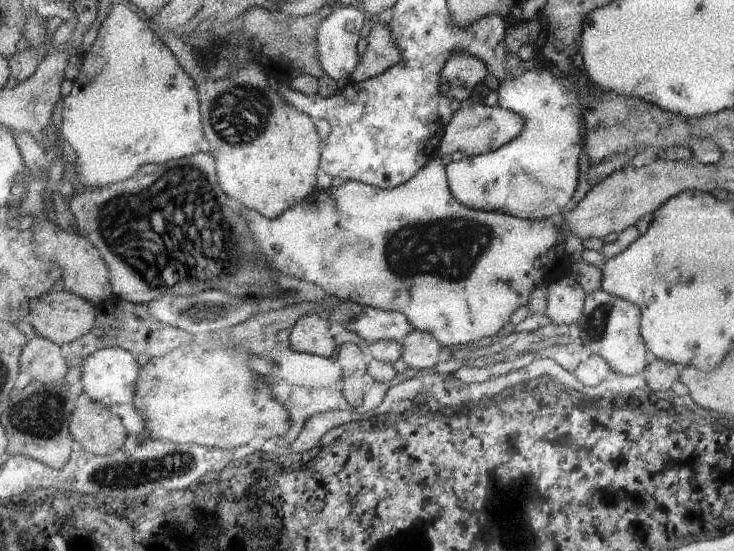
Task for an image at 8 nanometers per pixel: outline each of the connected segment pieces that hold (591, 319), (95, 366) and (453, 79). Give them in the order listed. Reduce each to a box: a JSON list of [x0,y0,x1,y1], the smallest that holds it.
[[576,288,650,376],[80,348,144,404],[440,52,487,109]]

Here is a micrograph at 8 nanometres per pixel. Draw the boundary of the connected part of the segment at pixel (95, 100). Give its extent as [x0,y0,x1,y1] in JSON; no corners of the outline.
[59,2,205,188]

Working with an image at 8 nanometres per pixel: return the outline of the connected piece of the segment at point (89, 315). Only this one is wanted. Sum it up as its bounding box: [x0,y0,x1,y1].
[29,290,95,347]

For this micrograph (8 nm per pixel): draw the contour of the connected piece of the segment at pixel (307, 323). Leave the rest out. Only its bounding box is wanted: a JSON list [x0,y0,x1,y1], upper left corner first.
[290,314,338,359]

